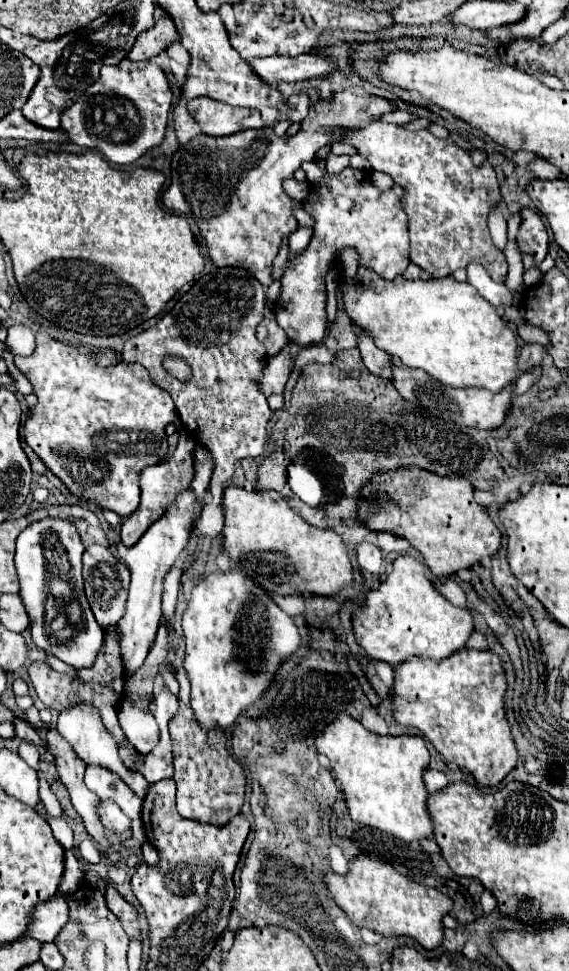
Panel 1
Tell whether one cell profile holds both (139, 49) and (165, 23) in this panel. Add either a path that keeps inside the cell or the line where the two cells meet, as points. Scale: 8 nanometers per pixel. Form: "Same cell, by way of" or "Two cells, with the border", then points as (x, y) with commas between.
Same cell, by way of (149, 38)

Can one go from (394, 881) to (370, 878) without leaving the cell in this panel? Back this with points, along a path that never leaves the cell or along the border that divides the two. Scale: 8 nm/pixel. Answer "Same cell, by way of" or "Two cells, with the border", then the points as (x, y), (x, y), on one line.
Same cell, by way of (379, 873)

